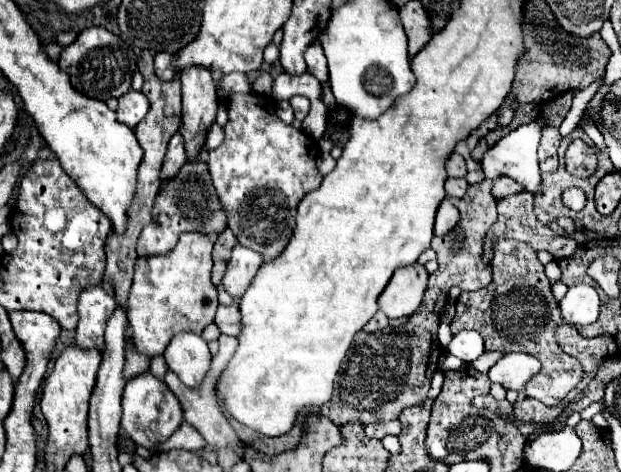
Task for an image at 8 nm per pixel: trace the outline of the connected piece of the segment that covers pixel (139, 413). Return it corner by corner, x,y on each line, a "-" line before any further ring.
149,371
127,381
125,391
123,391
121,429
129,435
129,439
135,445
141,445
141,447
153,451
157,445
165,443
179,429
181,421
183,421
181,403
163,381
155,379

